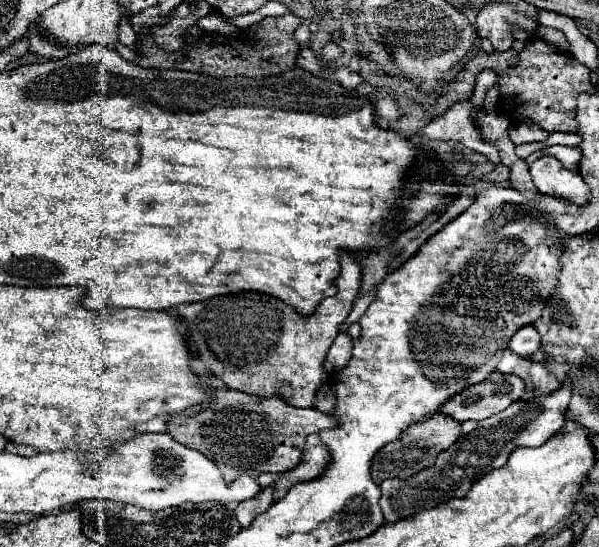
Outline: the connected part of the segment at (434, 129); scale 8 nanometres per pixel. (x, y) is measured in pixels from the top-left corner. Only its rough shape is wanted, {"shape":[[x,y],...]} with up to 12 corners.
{"shape":[[455,102],[415,134],[415,142],[453,140],[499,164],[497,148],[483,142],[475,106]]}

